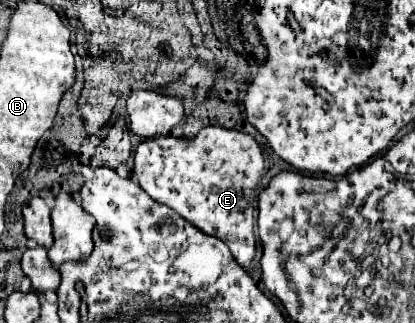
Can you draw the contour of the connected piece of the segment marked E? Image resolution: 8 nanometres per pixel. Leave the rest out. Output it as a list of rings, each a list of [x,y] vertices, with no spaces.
[[[208,125],[194,139],[176,139],[172,135],[148,139],[140,143],[134,151],[134,175],[140,187],[156,203],[174,209],[178,215],[182,215],[188,223],[198,227],[202,233],[222,239],[242,267],[248,267],[252,263],[254,243],[256,243],[252,201],[254,201],[254,189],[258,185],[258,179],[264,175],[262,151],[252,135],[236,129],[226,129],[220,125]]]

